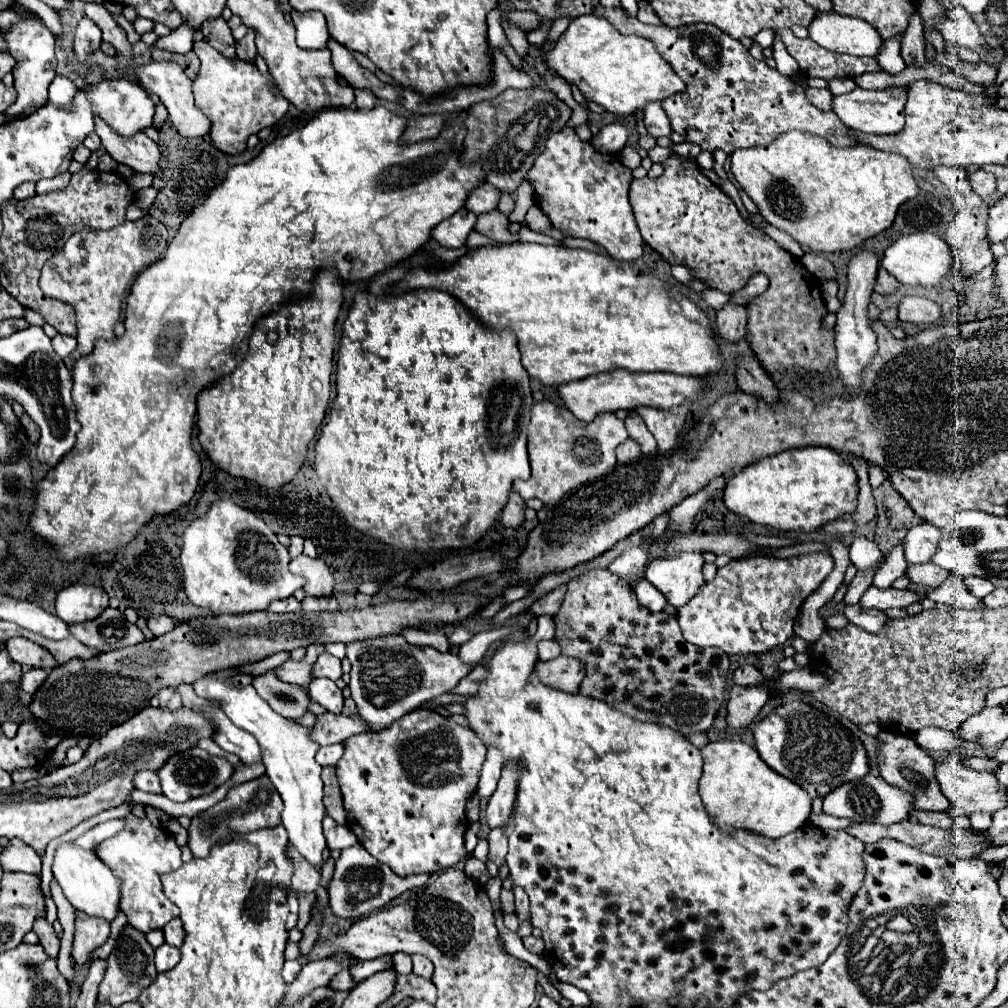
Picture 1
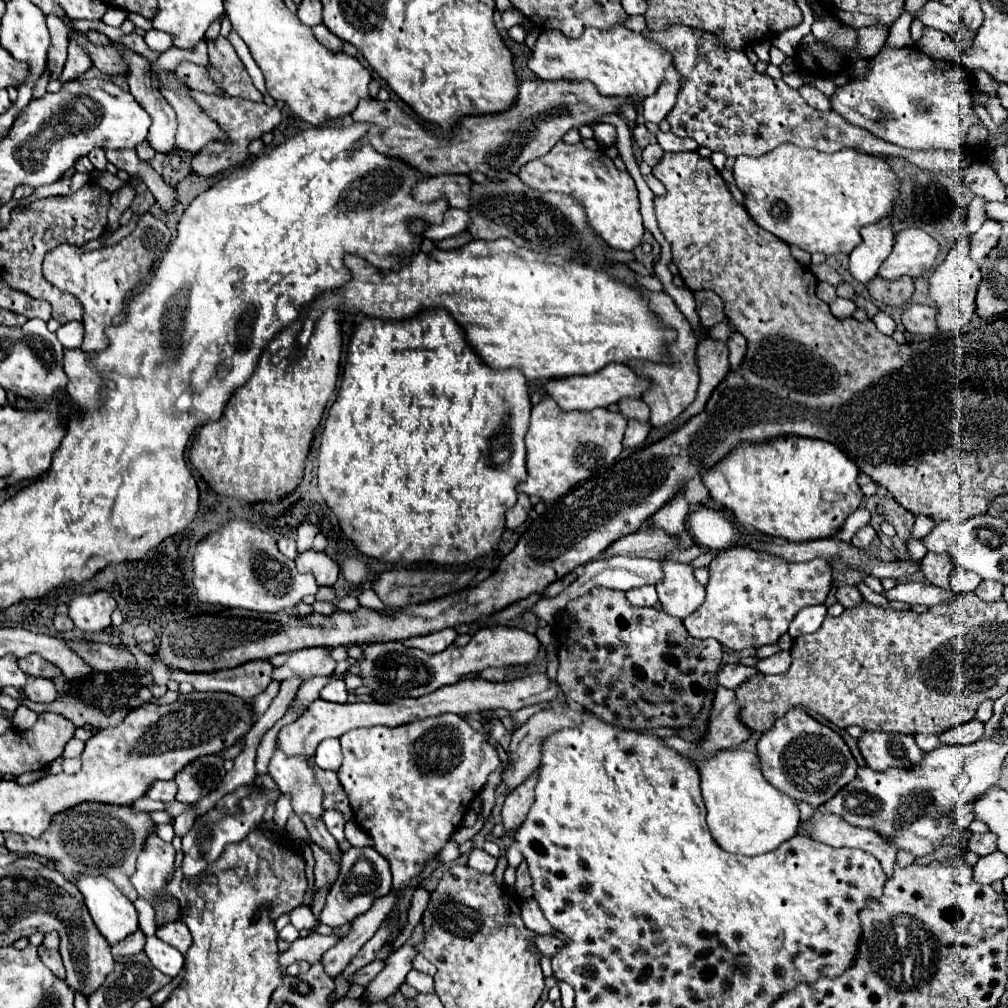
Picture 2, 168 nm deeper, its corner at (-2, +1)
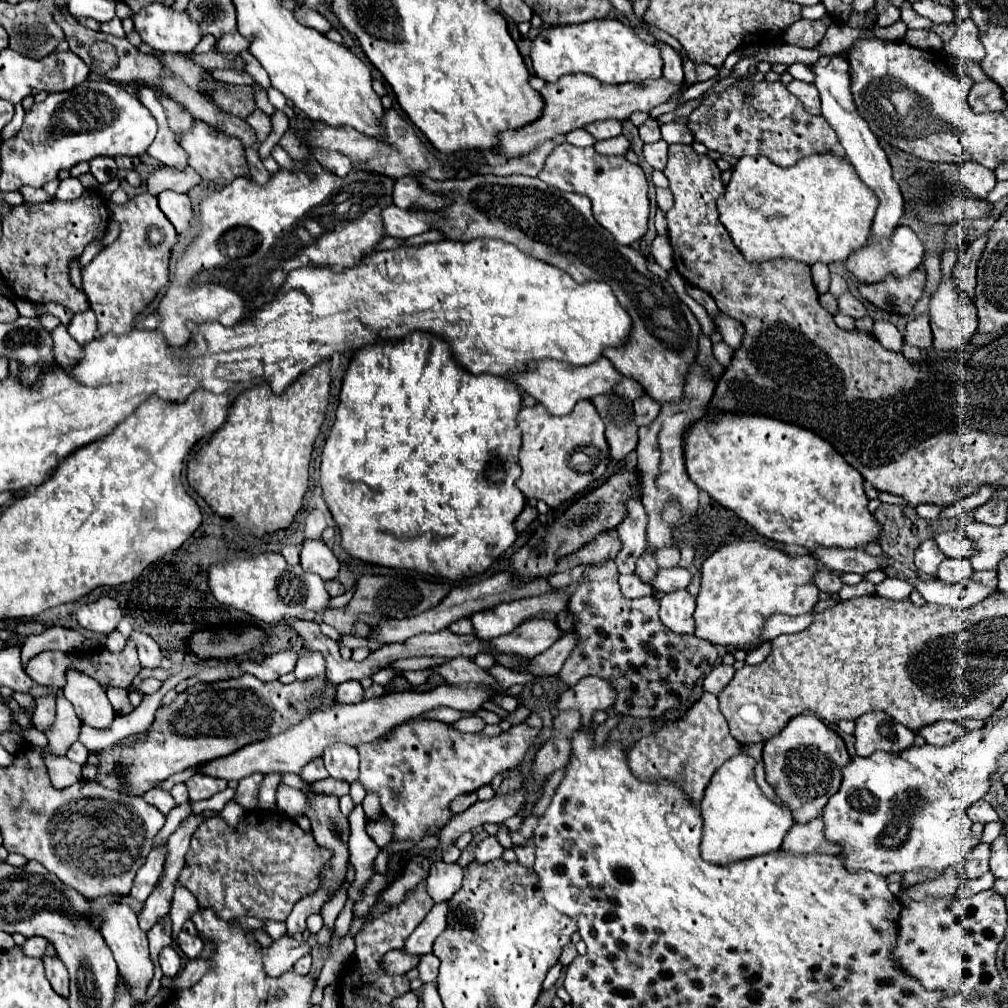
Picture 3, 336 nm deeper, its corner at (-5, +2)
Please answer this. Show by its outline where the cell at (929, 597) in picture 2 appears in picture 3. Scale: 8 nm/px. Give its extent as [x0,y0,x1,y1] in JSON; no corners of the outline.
[916,578,994,608]

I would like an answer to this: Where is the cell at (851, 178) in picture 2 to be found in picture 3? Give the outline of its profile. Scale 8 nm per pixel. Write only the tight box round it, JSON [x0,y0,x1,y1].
[718,152,878,266]

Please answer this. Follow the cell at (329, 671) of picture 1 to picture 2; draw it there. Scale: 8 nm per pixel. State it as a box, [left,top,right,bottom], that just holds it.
[273,647,335,681]

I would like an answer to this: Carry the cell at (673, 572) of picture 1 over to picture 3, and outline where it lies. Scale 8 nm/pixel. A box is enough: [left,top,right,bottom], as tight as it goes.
[660,588,696,634]

